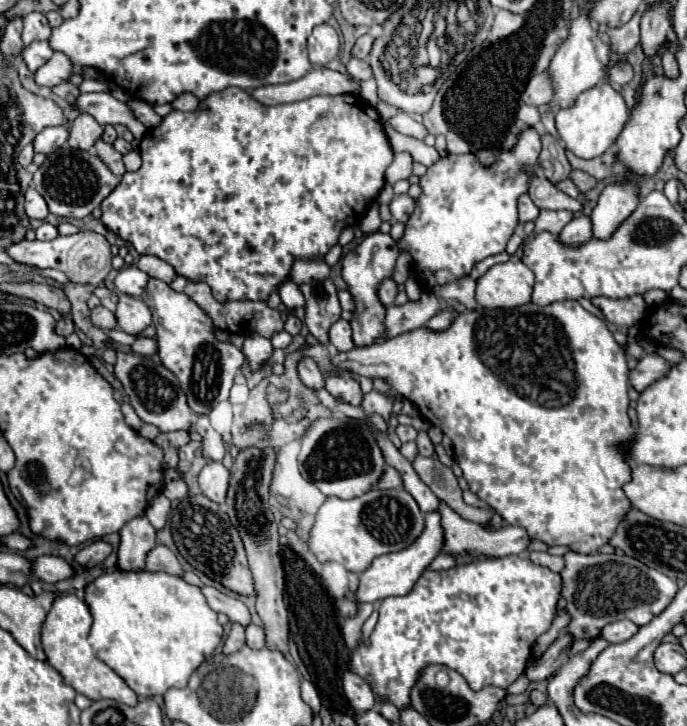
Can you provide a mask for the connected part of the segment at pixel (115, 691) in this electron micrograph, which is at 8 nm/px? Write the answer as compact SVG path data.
M60 594L54 600L42 628L42 648L46 660L62 674L62 680L68 686L72 686L78 694L84 694L90 700L110 698L124 702L126 706L136 706L138 702L136 692L128 688L128 684L112 668L108 668L102 660L98 660L96 654L92 652L88 644L90 626L92 626L92 616L86 602L80 600L76 594Z

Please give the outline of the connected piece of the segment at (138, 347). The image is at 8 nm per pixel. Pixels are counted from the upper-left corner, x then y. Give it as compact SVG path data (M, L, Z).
M138 338L138 340L134 340L134 344L132 344L130 348L132 348L132 352L136 352L136 354L150 356L150 354L156 352L156 342L154 342L154 338Z

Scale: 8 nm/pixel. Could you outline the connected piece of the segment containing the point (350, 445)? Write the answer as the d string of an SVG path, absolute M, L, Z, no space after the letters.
M348 416L318 418L312 422L302 436L298 464L304 480L312 482L322 494L336 498L354 498L366 494L378 486L386 470L382 450L376 442L376 428L372 428L366 420L354 420Z

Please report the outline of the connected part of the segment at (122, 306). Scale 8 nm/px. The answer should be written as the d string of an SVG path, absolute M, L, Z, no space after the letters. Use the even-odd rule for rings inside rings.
M118 294L118 308L116 308L118 326L128 334L138 334L146 326L152 324L152 312L148 310L142 298L132 298L128 294Z

